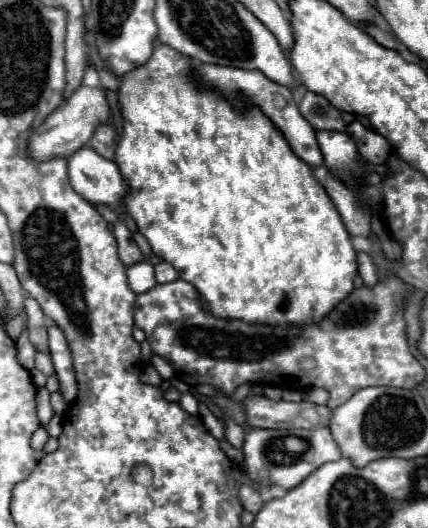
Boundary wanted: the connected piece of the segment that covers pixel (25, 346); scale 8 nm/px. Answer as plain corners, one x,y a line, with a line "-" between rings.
23,332
23,334
19,336
19,340
17,340
17,360
21,362
23,368
31,370
31,368
33,368
33,362
35,362
35,354
37,354
37,352
35,352
33,344
29,342
27,334

